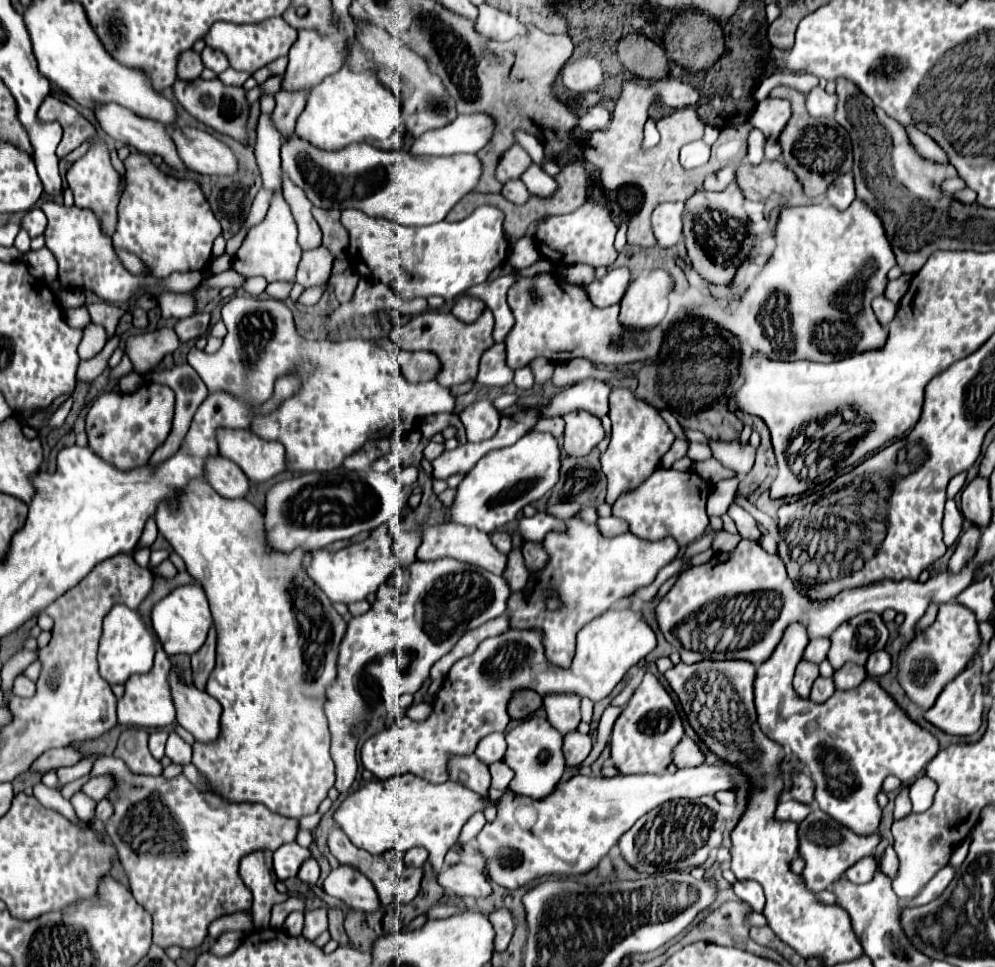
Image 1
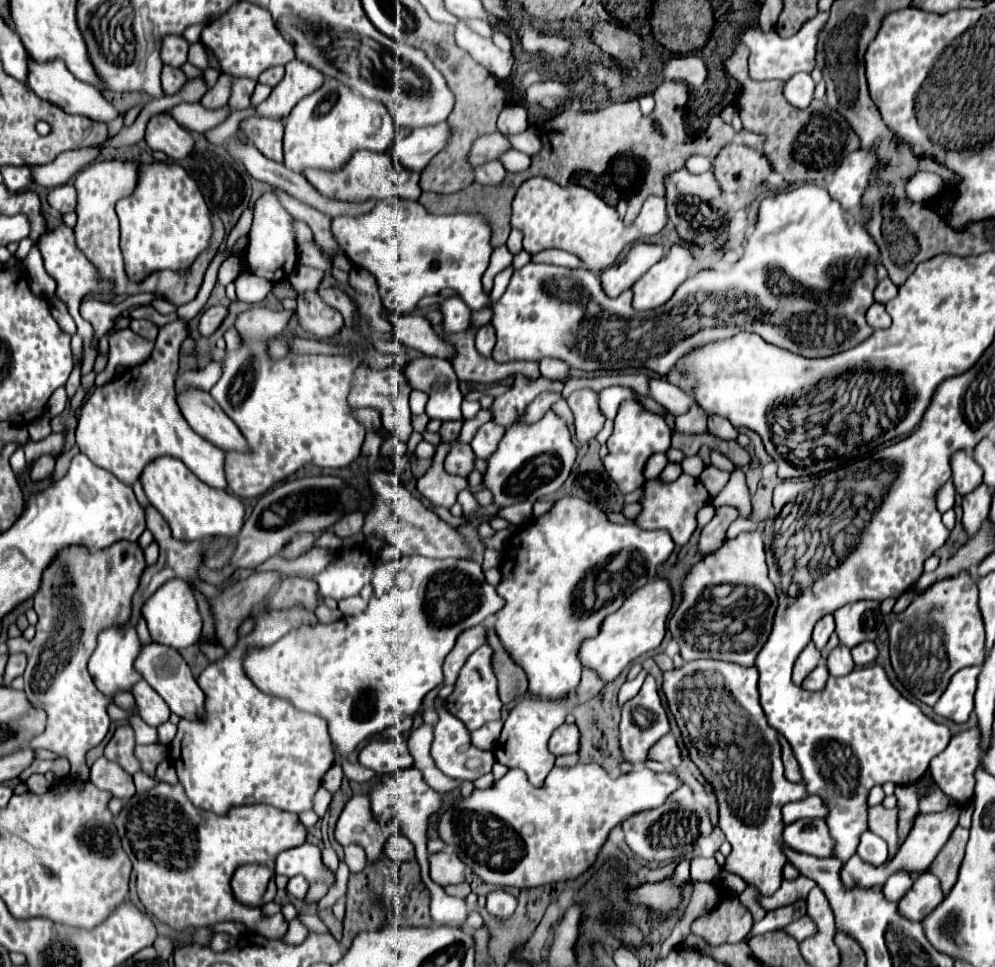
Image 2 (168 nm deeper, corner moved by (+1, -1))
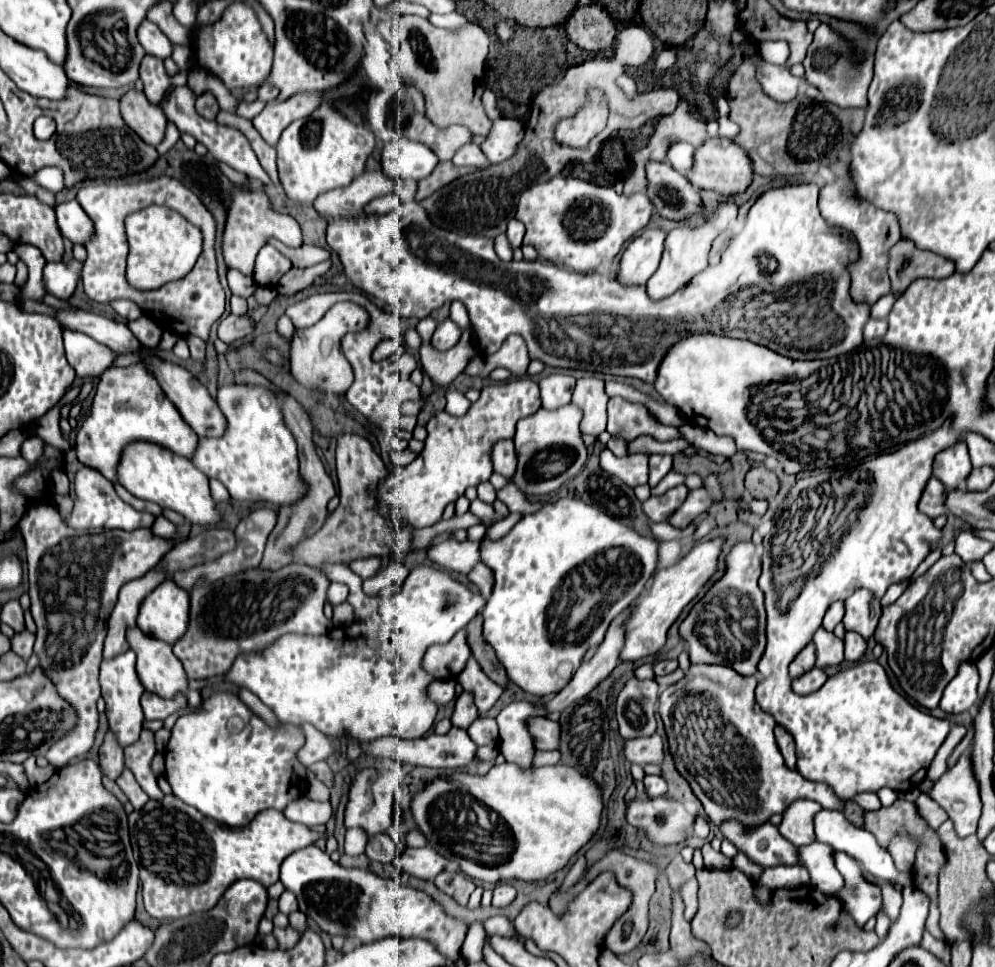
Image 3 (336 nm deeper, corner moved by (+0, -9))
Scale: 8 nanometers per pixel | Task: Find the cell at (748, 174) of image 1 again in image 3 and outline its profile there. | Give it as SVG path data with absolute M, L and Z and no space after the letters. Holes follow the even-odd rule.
M708 137L706 143L696 149L694 167L686 173L686 179L690 179L696 189L710 189L720 195L738 195L744 193L752 183L752 163L746 151L742 151L742 147L738 147L734 141L724 137Z

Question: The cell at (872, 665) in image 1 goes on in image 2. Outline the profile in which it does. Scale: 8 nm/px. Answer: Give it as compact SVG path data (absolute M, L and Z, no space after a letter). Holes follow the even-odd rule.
M865 641L865 643L861 643L859 647L853 647L853 649L851 649L851 655L853 655L853 661L855 661L857 667L865 667L865 665L875 663L879 651L877 651L875 643Z

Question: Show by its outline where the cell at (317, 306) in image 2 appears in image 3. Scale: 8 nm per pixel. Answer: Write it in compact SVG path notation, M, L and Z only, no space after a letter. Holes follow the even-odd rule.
M339 302L331 307L316 325L308 329L298 329L290 343L290 371L294 379L312 391L326 395L344 395L352 383L352 367L346 357L340 353L340 339L346 333L356 333L366 329L370 323L370 315L364 307L356 303Z

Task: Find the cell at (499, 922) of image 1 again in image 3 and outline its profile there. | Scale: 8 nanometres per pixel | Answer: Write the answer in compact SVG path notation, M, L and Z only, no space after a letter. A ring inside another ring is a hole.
M500 883L494 887L494 899L492 899L492 905L494 907L504 907L504 905L510 905L516 897L516 889L510 885L510 883Z

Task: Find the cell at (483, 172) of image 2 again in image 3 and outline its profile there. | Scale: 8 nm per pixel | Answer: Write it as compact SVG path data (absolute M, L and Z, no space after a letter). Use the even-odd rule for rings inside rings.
M468 143L468 145L462 145L456 153L454 153L454 165L462 167L462 165L474 165L478 169L486 169L490 163L488 159L482 155L480 147L476 143Z

